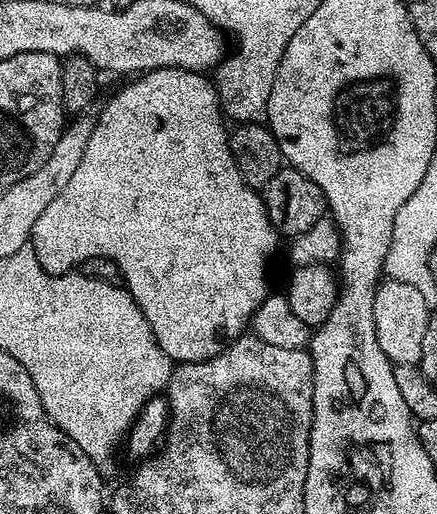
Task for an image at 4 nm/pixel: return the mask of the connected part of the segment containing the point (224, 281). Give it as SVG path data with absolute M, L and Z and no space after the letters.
M157 68L151 72L135 75L131 80L134 81L124 85L103 106L102 113L100 111L97 113L94 129L88 138L88 146L84 146L84 158L80 158L80 166L76 166L72 178L68 178L68 186L64 186L64 190L60 190L60 194L52 198L44 214L36 218L36 226L30 235L29 247L34 249L40 266L51 276L62 276L66 272L75 271L76 266L82 265L88 258L97 256L116 262L116 266L122 272L121 283L126 291L130 292L136 306L143 311L163 353L178 364L200 362L212 358L221 352L229 341L237 340L247 331L254 311L268 295L266 267L270 264L270 255L278 248L280 233L276 231L268 218L265 199L255 189L250 188L248 182L244 182L238 164L230 155L230 138L222 110L222 100L211 77L192 70Z

